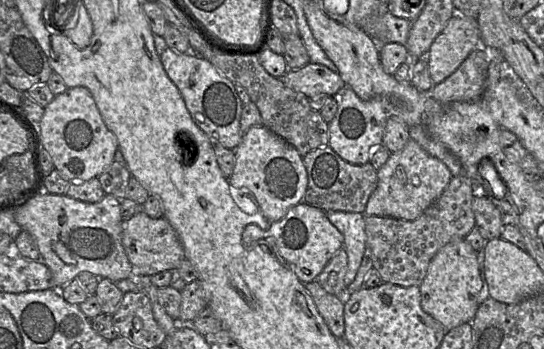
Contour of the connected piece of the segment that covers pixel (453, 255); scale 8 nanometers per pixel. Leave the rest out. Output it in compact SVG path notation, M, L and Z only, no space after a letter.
M455 239L442 247L430 261L421 291L422 310L438 321L447 331L471 322L479 307L478 295L482 289L477 254L464 239Z

